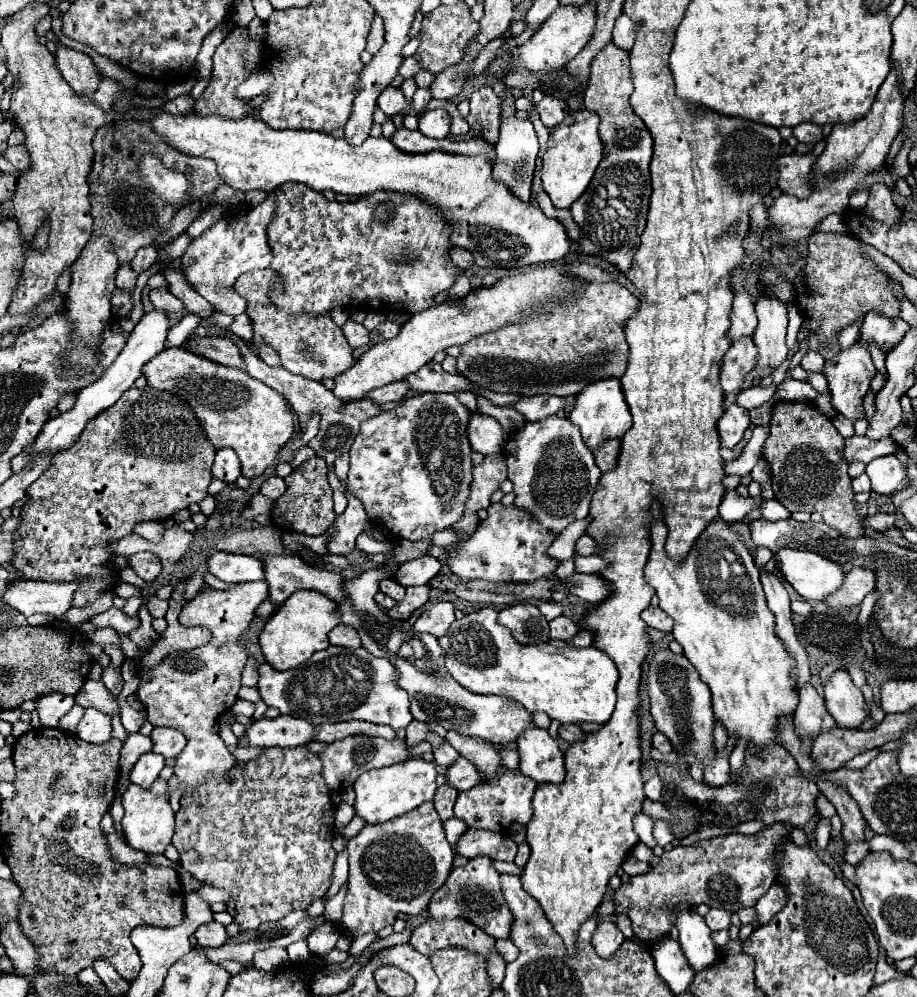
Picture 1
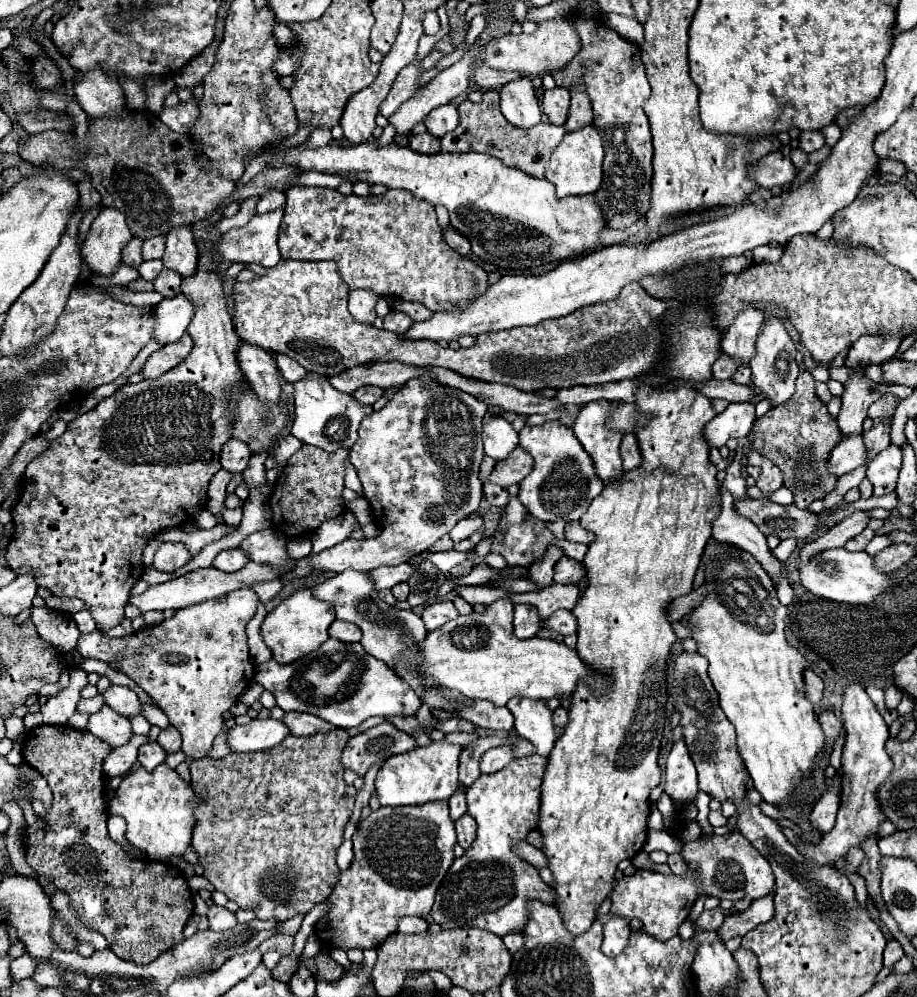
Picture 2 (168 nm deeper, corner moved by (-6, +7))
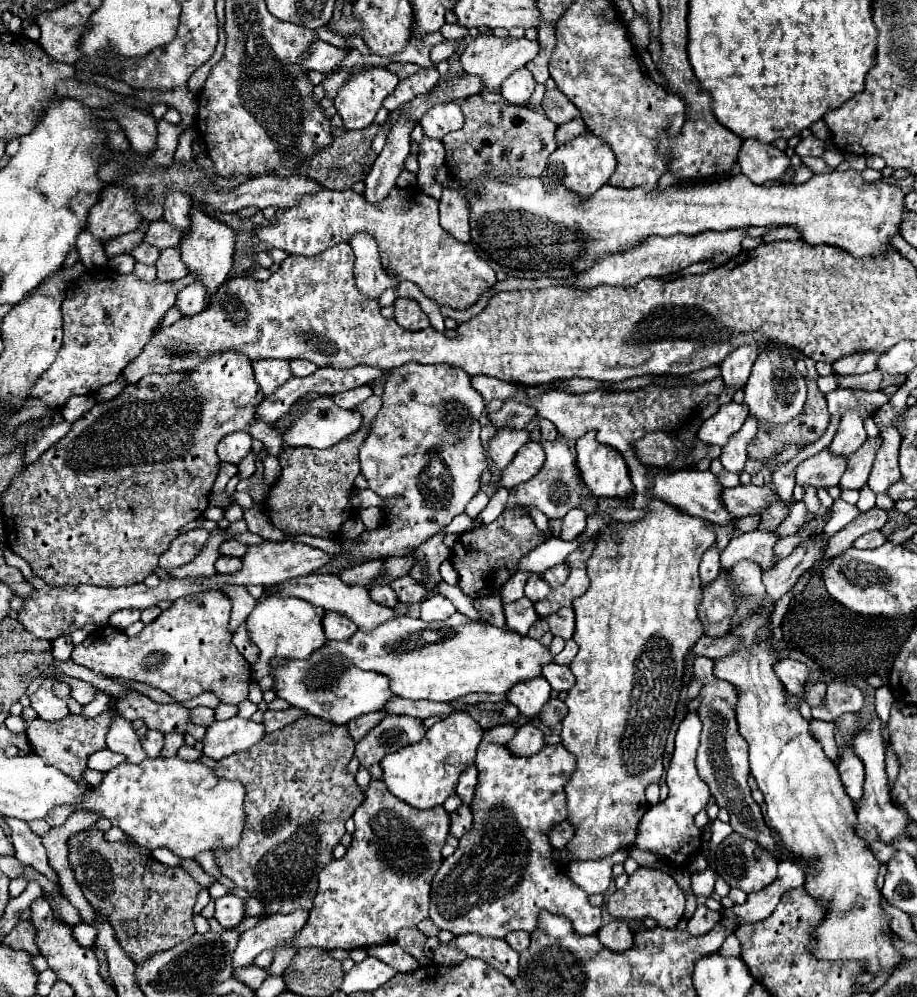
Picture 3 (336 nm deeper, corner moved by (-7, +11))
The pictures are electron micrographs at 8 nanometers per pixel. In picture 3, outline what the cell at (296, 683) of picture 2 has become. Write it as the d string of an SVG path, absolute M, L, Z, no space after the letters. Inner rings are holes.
M321 647L305 661L285 661L285 665L277 667L271 665L273 691L289 705L337 725L347 725L355 717L383 709L393 697L389 677L347 663L349 661L343 655L335 655Z

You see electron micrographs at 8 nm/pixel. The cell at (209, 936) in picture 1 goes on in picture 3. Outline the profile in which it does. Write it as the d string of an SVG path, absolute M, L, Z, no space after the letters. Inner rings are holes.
M229 893L221 899L215 901L215 919L223 925L223 927L235 927L243 921L245 911L243 911L243 901Z

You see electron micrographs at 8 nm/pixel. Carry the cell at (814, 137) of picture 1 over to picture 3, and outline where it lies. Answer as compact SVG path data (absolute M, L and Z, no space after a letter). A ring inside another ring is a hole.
M809 135L809 137L805 137L805 139L801 139L801 141L799 141L799 145L795 147L795 153L797 153L799 157L805 157L805 155L821 157L821 153L825 151L825 149L823 149L823 145L825 145L825 143L823 143L819 137Z

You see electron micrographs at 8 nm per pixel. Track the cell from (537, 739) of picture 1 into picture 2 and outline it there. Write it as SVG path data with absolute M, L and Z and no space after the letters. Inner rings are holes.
M514 697L506 707L514 715L514 727L518 735L534 743L538 755L548 757L556 743L556 731L552 723L552 711L548 709L546 701Z

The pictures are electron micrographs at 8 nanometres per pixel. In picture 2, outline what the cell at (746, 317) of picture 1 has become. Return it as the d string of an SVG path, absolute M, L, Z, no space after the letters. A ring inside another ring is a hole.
M748 307L742 311L722 337L722 351L740 365L748 365L756 353L756 339L762 321L764 313L760 309Z

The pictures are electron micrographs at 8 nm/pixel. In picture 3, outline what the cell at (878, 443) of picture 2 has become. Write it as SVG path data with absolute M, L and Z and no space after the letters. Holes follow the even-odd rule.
M869 437L857 449L857 453L849 457L847 471L843 473L841 483L839 483L841 489L861 489L867 483L869 471L871 471L871 465L873 465L873 459L879 447L881 447L881 437Z

